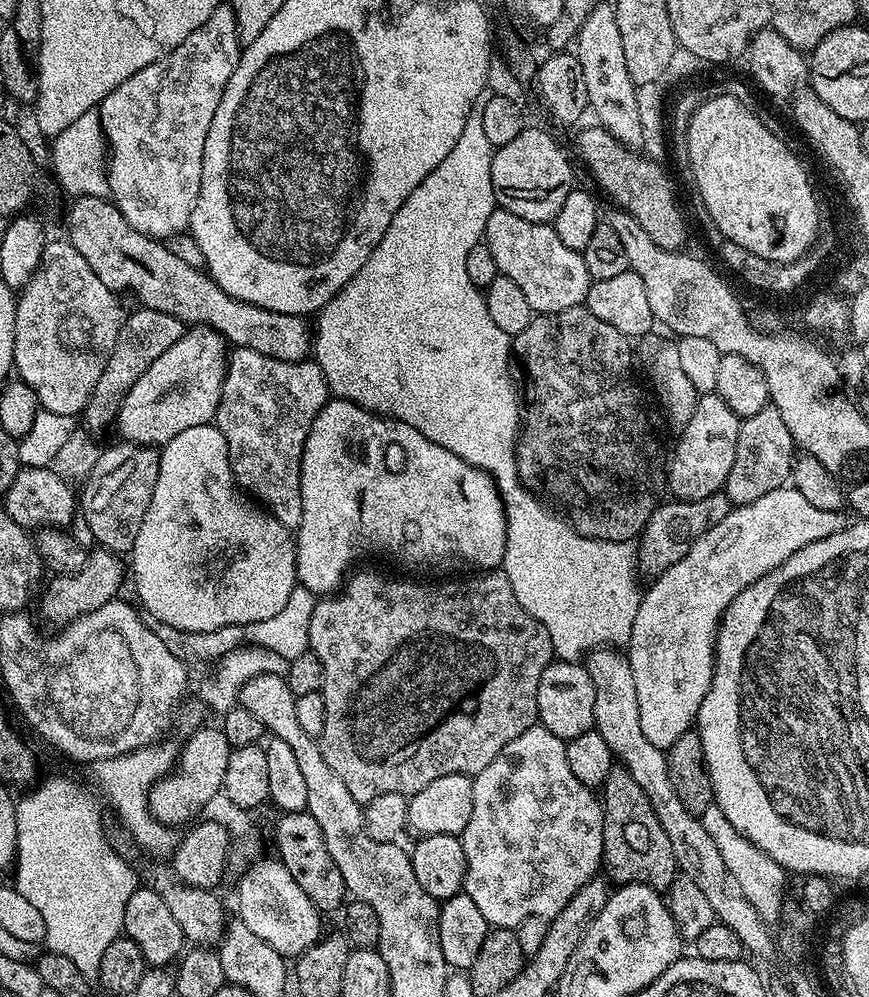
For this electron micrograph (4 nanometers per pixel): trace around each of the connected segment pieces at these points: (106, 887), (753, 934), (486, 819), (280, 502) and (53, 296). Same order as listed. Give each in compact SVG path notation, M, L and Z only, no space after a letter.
M64 776L42 780L29 796L21 795L16 806L18 854L14 887L46 921L47 951L66 954L84 976L96 978L102 954L124 931L126 902L138 887L136 872L112 852L100 808L82 785Z
M605 646L589 652L586 657L586 667L594 682L595 732L602 734L619 767L630 770L630 778L638 782L639 788L650 800L650 806L654 806L654 814L658 814L658 822L662 822L662 830L666 830L666 838L670 838L677 869L690 877L694 886L702 890L702 894L706 894L717 921L734 931L749 955L752 953L756 956L774 956L776 947L771 931L767 930L767 923L742 894L742 886L738 886L734 876L726 870L722 854L718 846L714 846L714 838L706 834L706 826L702 826L700 819L686 810L680 796L674 794L665 749L654 746L654 742L650 742L646 734L642 734L638 718L638 690L634 690L634 674L628 665L627 655L620 653L619 656L616 652L619 651Z
M533 726L518 734L514 742L506 742L502 754L473 779L470 822L466 822L460 836L466 854L462 892L474 898L474 906L491 927L514 930L526 918L551 919L601 867L604 810L597 793L574 778L564 746L565 741L550 730Z
M233 347L231 349L228 358L228 369L224 372L222 394L218 402L218 410L216 411L214 423L226 438L228 457L230 458L230 466L232 467L232 473L234 474L236 483L239 484L249 496L259 501L269 516L278 518L278 522L282 522L282 526L286 526L290 530L299 528L302 522L302 454L306 446L306 434L310 434L310 426L314 422L314 418L318 418L322 406L328 403L329 399L328 383L322 374L320 365L316 363L315 359L309 358L307 360L299 360L298 362L282 362L278 358L266 358L266 354L258 354L249 348Z
M49 239L42 250L42 262L34 278L19 293L16 302L14 322L14 372L30 390L34 390L37 405L45 412L76 416L83 413L86 402L106 370L106 362L118 342L120 328L124 324L125 313L120 312L117 293L108 287L90 270L86 258L74 250L67 239Z

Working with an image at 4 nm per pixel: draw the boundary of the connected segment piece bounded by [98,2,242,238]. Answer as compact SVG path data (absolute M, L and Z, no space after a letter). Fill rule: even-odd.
M221 2L166 58L150 62L146 70L138 70L122 86L110 90L98 106L101 130L107 140L107 177L110 199L117 210L138 230L147 236L157 238L175 238L180 233L189 231L188 219L192 216L194 202L198 202L198 190L202 182L202 154L206 146L206 134L210 122L214 122L214 110L222 102L226 82L240 65L242 45L238 38L238 26L234 10L226 2Z

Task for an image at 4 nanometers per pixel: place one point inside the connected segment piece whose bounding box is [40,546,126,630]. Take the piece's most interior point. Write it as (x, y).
(68, 597)

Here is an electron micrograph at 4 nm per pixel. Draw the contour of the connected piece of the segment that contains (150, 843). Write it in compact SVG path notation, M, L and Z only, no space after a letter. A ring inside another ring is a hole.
M157 742L147 748L139 748L122 756L109 760L97 760L91 765L92 776L100 783L100 788L108 792L108 800L114 811L120 815L120 820L132 831L132 836L148 852L171 853L176 847L177 833L166 824L160 824L148 809L148 795L151 788L172 771L177 764L177 745Z

